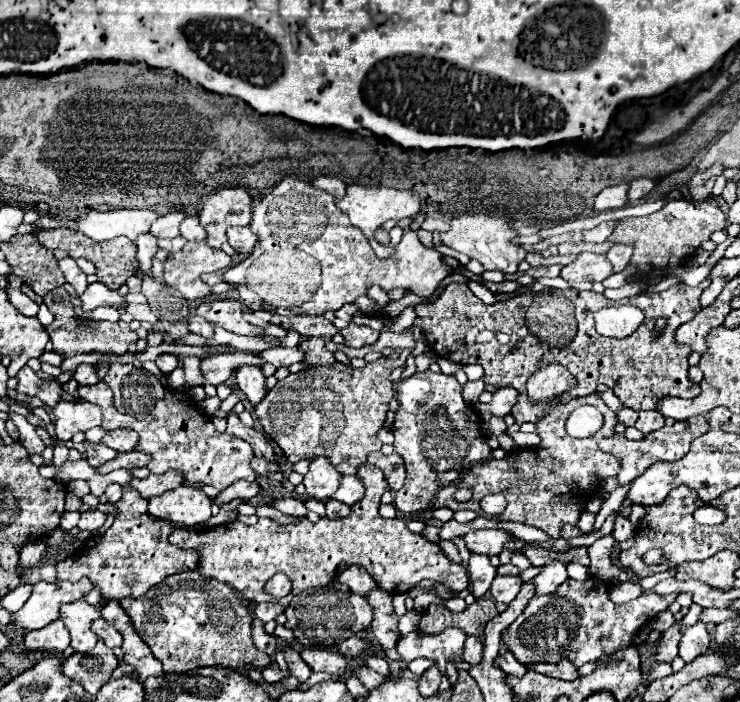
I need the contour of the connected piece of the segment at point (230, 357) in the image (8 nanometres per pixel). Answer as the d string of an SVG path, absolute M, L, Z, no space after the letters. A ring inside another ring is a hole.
M232 352L232 354L216 354L202 360L202 374L208 384L226 382L240 366L264 366L266 360L254 352Z

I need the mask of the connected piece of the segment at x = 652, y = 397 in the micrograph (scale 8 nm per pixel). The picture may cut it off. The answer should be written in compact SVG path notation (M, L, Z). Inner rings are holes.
M710 278L700 282L696 288L686 286L684 282L670 286L664 292L654 292L648 296L638 294L636 296L636 306L646 312L646 320L642 326L628 336L626 340L610 340L604 338L596 332L594 328L594 312L596 308L608 306L608 300L604 294L596 292L580 292L580 290L552 290L552 292L524 292L524 294L514 294L512 298L496 304L484 304L478 300L466 284L452 282L446 286L442 296L434 304L416 304L416 326L422 328L426 336L428 348L434 350L436 356L448 358L456 364L480 364L484 368L484 382L492 386L510 386L518 390L518 402L512 410L512 416L516 424L524 422L537 423L545 414L546 407L543 405L528 404L526 400L526 380L532 376L542 366L548 364L564 364L572 374L578 378L578 388L571 389L570 393L564 393L558 396L558 402L568 402L572 398L582 397L592 394L598 384L606 384L610 390L614 390L620 396L621 403L636 412L640 410L656 410L658 400L664 396L678 396L678 398L694 398L700 394L700 386L692 384L688 380L688 356L692 350L688 346L682 346L674 340L676 326L672 324L682 324L688 318L694 318L694 314L702 308L700 306L700 294L710 286ZM656 318L668 318L668 326L662 334L662 338L654 340L652 328Z

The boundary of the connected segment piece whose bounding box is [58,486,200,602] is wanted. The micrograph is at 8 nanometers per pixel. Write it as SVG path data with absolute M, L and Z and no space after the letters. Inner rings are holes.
M124 486L124 494L114 506L118 516L105 534L88 538L72 556L58 564L58 582L78 582L86 576L94 586L100 588L102 600L108 602L140 598L164 578L198 568L200 554L196 554L196 550L182 550L172 546L168 542L172 524L152 518L148 514L148 502L140 498L136 490Z

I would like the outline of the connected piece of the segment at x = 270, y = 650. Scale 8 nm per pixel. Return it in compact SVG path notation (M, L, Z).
M260 624L260 626L254 626L252 636L254 636L256 646L258 646L260 650L264 650L268 656L272 656L272 654L276 652L276 640L274 640L274 636L270 636L270 634L266 634L266 632L262 630L262 624Z

